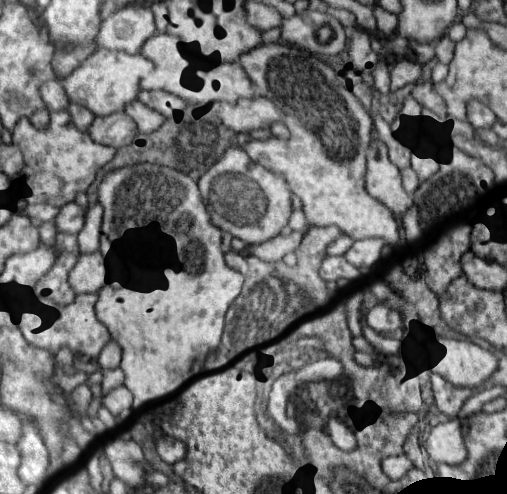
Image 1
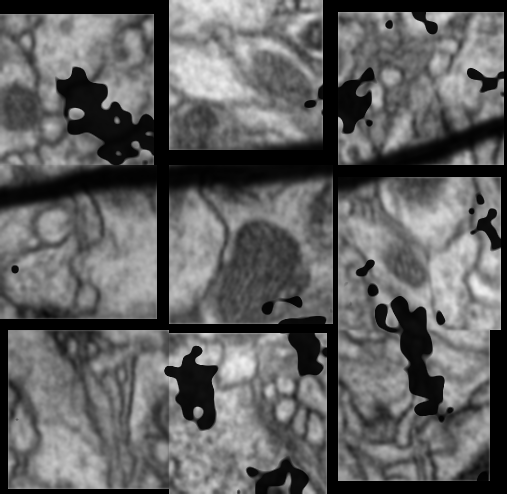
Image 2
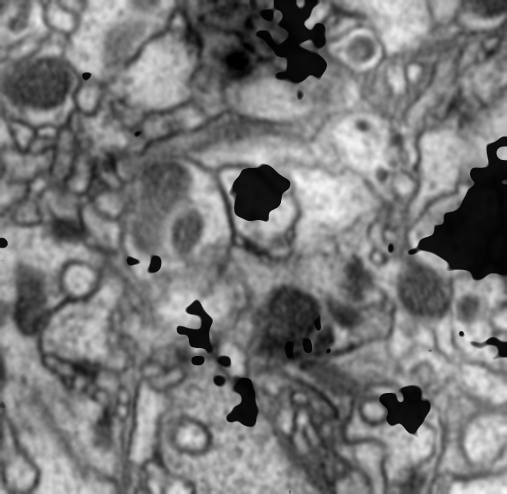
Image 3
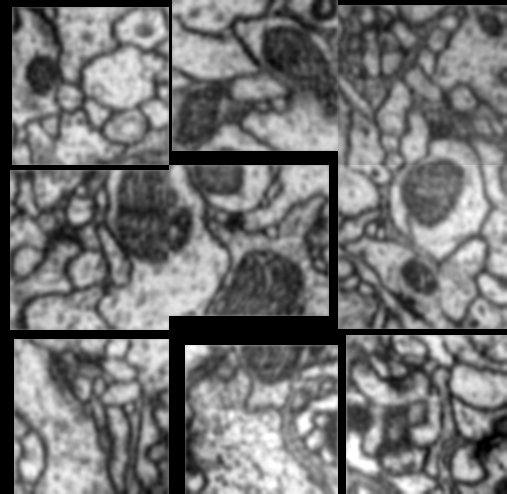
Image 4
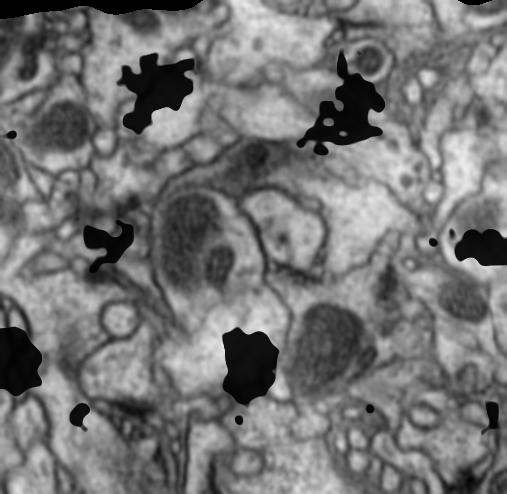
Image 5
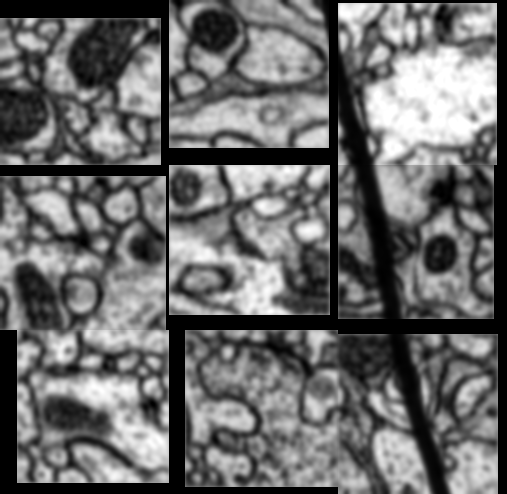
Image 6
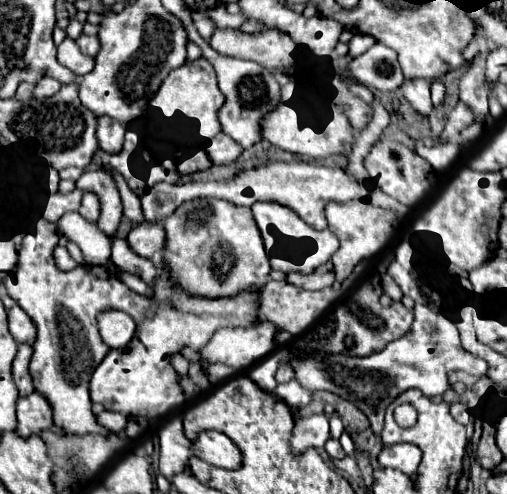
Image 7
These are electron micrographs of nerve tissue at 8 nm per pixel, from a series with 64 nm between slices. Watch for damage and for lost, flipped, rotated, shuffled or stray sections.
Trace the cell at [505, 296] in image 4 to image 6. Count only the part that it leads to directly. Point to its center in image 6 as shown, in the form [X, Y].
[487, 253]

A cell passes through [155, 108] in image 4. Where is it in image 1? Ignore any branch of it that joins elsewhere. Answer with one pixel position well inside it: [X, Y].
[147, 121]

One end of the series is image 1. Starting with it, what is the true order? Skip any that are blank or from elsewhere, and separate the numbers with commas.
1, 4, 2, 5, 3, 7, 6

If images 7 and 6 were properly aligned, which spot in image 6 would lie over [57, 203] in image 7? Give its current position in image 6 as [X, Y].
[28, 180]

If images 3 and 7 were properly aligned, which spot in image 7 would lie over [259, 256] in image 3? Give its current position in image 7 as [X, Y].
[299, 290]

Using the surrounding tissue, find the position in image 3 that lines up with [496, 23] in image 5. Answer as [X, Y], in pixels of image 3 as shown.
[488, 27]

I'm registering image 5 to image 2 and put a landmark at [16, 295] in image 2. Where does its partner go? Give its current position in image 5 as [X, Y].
[90, 388]

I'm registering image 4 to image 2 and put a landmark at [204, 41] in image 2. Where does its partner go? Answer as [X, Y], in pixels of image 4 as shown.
[219, 28]

